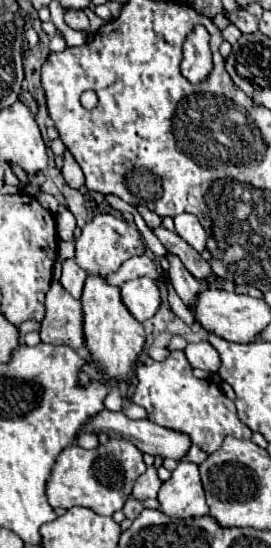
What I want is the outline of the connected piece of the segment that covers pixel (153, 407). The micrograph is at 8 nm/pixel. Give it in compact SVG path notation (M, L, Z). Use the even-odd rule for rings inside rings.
M171 352L163 362L137 366L135 372L139 376L139 386L133 394L133 402L147 410L147 418L163 428L187 434L191 442L207 454L215 452L225 436L243 440L251 438L251 430L239 420L235 404L215 386L215 382L197 380L183 352Z

